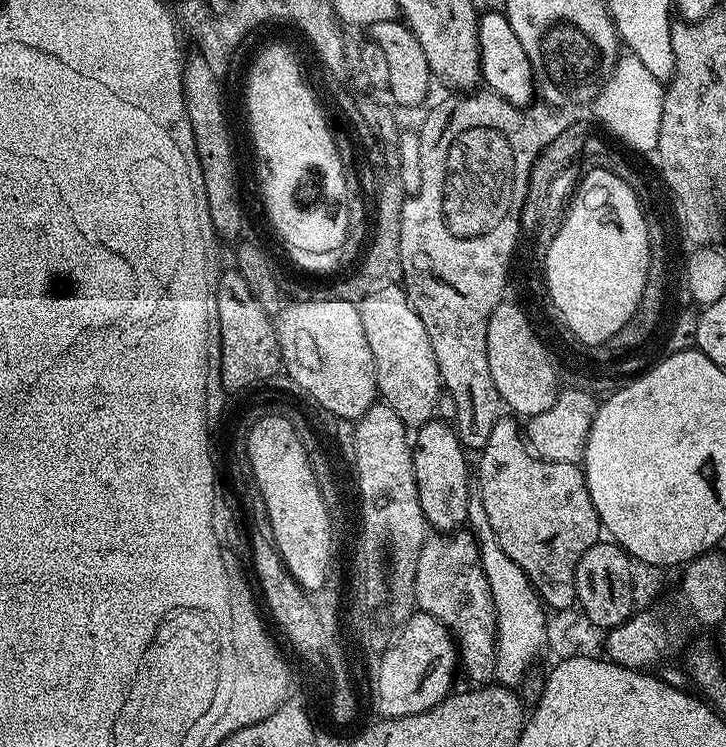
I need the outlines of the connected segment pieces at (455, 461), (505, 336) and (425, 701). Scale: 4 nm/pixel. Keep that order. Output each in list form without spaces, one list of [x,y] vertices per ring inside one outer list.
[[[433,418],[423,424],[415,433],[418,444],[413,462],[413,472],[417,479],[418,502],[424,511],[424,519],[432,524],[437,533],[447,534],[457,531],[460,523],[468,520],[468,460],[466,449],[456,437],[456,429],[451,423],[443,424],[440,418]]]
[[[500,308],[493,317],[491,335],[486,337],[488,357],[490,358],[490,378],[498,390],[503,407],[508,408],[517,417],[531,418],[547,410],[552,404],[553,377],[552,369],[545,360],[540,345],[532,339],[532,333],[524,324],[523,316],[515,308]]]
[[[416,610],[404,623],[404,627],[396,633],[394,639],[389,643],[379,657],[380,664],[376,664],[374,671],[380,676],[380,682],[374,688],[376,694],[376,708],[379,715],[384,718],[395,718],[398,716],[409,716],[410,714],[422,714],[438,702],[442,702],[453,691],[452,679],[458,676],[458,645],[448,633],[448,628],[442,626],[430,614]]]

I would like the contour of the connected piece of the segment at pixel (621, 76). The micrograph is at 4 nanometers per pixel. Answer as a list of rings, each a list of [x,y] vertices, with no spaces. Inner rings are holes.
[[[631,54],[621,55],[617,65],[609,76],[609,81],[601,88],[593,100],[590,110],[607,126],[625,147],[638,154],[653,153],[658,142],[658,130],[661,129],[662,102],[664,84]]]

